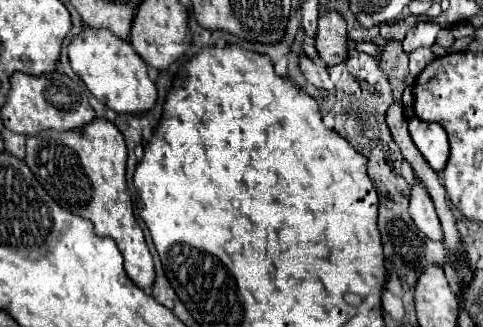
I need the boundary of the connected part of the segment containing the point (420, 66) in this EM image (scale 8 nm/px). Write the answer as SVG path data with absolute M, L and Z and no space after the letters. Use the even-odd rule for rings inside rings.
M418 48L410 54L410 74L412 78L416 78L430 62L434 60L434 54L430 48Z

